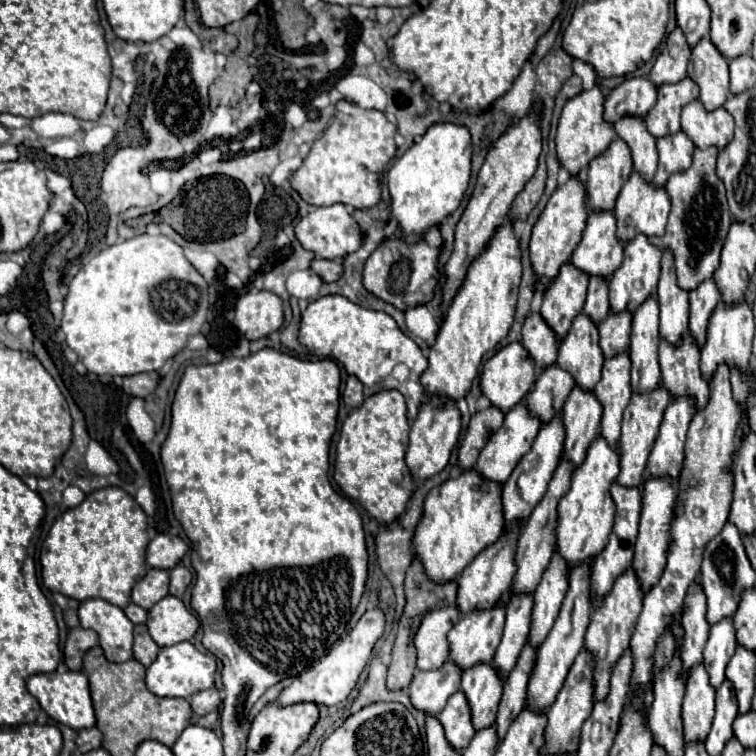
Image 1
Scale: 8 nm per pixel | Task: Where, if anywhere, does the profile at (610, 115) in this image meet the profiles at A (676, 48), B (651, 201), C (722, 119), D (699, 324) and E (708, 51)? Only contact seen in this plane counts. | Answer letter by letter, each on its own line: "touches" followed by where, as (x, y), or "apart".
A: touches (652, 82)
B: apart
C: apart
D: apart
E: apart

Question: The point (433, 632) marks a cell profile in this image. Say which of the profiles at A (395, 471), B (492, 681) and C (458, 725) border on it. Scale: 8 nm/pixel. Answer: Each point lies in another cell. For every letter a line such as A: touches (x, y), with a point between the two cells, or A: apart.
A: apart
B: apart
C: apart

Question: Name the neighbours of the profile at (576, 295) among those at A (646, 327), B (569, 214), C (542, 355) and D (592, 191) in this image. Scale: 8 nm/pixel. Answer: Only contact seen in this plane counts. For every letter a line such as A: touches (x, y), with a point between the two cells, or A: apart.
A: apart
B: touches (558, 271)
C: touches (549, 327)
D: apart

